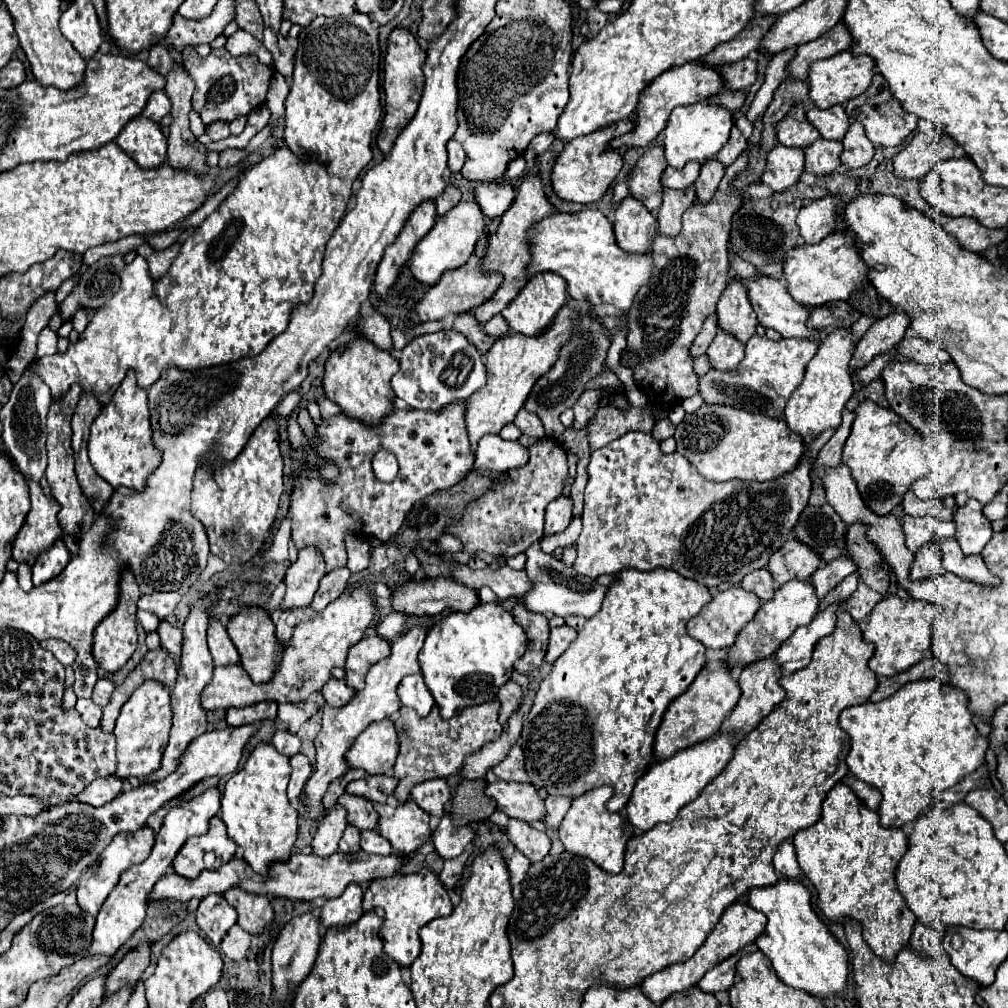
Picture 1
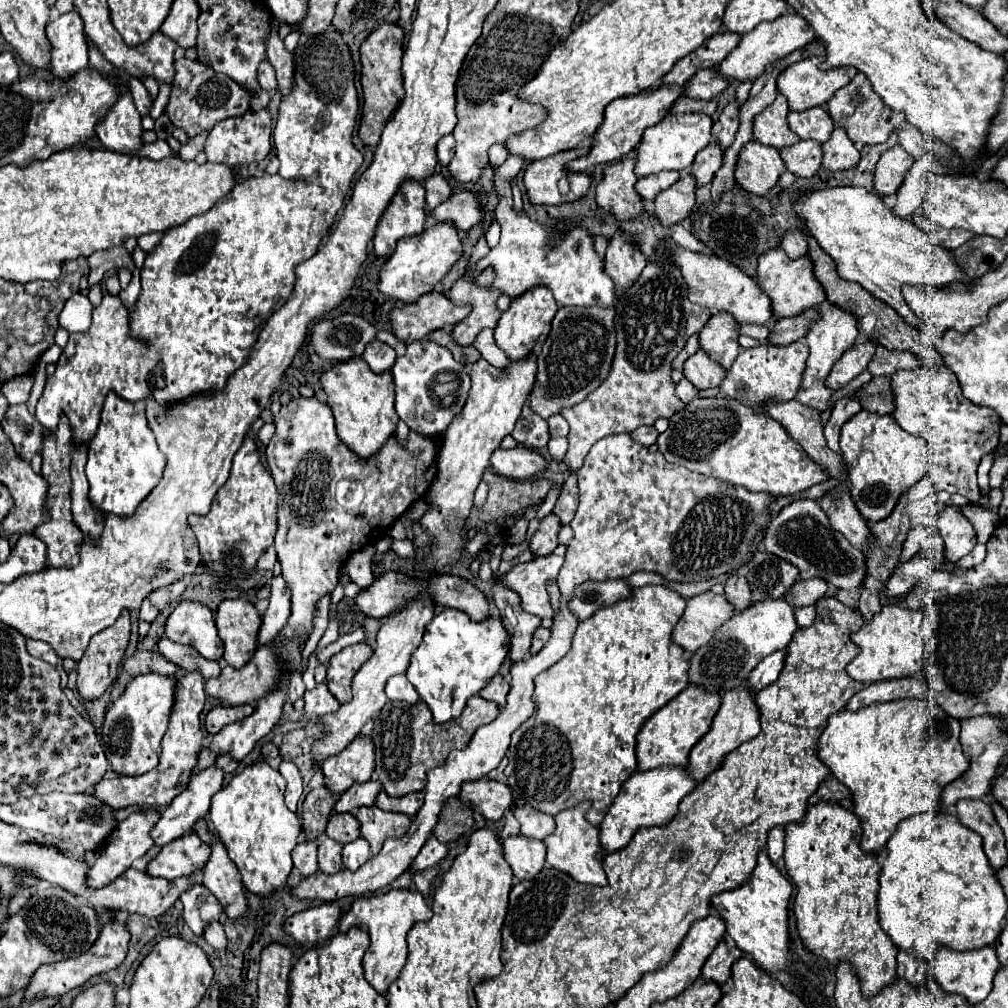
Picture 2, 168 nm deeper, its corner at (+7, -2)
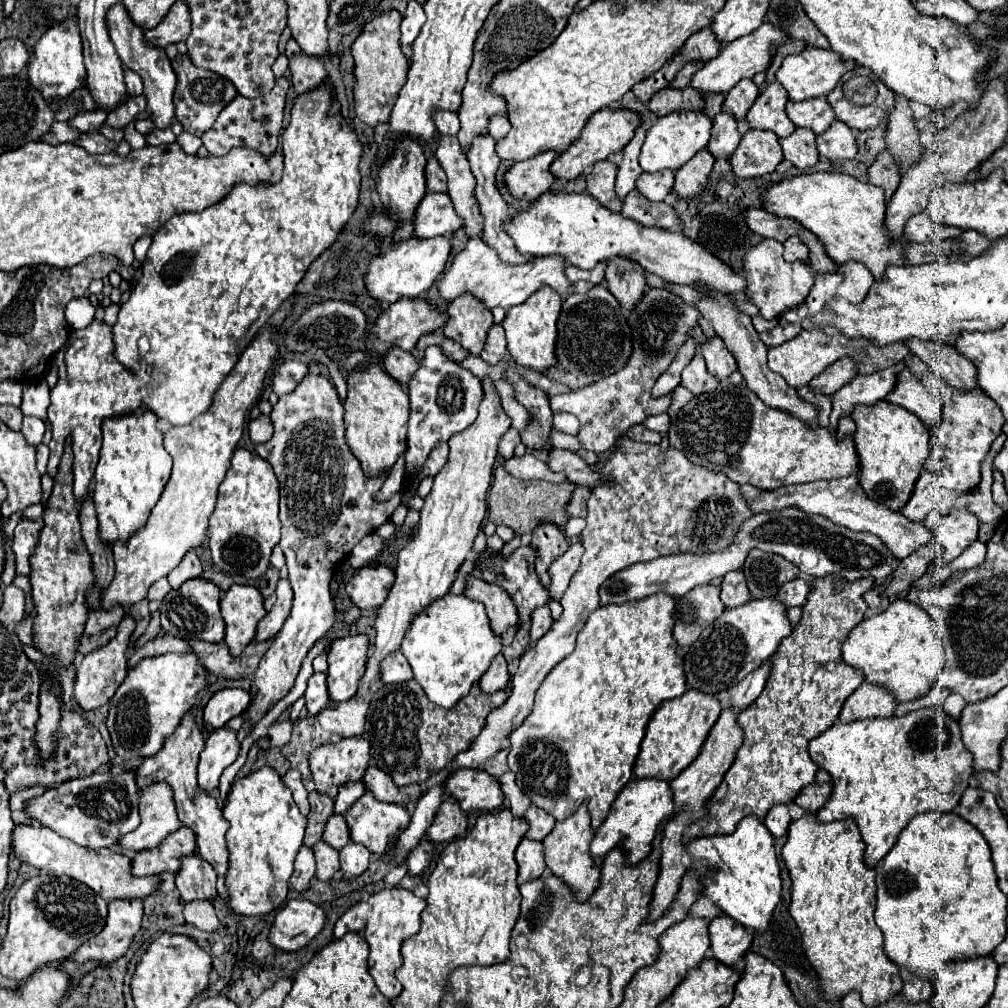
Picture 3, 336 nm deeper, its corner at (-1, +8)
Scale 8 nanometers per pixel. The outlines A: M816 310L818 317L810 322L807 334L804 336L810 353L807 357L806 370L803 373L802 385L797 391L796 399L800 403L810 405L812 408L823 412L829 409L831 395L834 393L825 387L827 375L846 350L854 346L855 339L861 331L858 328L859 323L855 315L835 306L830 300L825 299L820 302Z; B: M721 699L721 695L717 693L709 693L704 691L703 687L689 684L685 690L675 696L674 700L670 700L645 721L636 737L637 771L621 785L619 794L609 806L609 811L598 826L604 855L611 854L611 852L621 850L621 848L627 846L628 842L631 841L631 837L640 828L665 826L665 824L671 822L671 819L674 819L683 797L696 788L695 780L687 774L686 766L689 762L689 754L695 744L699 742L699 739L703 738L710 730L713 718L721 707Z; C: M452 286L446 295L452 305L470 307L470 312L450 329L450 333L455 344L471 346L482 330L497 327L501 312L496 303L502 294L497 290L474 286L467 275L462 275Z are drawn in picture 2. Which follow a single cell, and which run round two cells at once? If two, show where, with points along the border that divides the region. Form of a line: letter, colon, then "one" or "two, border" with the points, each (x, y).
A: one
B: two, border (685, 767), (663, 765), (653, 769), (637, 771)
C: one

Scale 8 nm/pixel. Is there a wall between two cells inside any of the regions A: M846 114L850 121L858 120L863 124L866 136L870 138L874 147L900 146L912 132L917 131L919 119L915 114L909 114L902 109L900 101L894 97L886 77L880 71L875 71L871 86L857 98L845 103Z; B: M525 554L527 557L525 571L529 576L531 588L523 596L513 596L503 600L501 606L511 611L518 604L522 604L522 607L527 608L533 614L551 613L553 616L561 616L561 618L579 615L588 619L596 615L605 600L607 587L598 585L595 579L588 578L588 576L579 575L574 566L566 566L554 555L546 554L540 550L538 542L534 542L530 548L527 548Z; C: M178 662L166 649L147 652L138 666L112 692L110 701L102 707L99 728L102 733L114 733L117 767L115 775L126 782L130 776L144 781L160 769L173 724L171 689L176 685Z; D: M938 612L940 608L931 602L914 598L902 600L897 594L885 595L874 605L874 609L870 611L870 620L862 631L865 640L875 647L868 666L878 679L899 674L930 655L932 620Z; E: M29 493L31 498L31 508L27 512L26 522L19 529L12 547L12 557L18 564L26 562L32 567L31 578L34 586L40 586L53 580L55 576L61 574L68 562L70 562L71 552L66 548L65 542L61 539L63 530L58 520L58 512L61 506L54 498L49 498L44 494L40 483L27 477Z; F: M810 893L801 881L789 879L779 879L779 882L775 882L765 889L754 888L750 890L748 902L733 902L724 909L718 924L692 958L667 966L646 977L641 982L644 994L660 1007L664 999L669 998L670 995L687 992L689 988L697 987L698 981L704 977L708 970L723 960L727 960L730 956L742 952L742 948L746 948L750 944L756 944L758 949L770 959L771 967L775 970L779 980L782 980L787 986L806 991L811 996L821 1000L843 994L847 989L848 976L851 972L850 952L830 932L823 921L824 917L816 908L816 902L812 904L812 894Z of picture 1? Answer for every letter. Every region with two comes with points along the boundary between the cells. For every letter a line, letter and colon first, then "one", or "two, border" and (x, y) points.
A: one
B: one
C: two, border (170, 689), (154, 679), (147, 679), (119, 709), (114, 722), (113, 732)
D: one
E: two, border (60, 539), (52, 547), (45, 549), (35, 558), (33, 567)
F: two, border (746, 902), (758, 909), (766, 919), (765, 928), (754, 941), (755, 943)

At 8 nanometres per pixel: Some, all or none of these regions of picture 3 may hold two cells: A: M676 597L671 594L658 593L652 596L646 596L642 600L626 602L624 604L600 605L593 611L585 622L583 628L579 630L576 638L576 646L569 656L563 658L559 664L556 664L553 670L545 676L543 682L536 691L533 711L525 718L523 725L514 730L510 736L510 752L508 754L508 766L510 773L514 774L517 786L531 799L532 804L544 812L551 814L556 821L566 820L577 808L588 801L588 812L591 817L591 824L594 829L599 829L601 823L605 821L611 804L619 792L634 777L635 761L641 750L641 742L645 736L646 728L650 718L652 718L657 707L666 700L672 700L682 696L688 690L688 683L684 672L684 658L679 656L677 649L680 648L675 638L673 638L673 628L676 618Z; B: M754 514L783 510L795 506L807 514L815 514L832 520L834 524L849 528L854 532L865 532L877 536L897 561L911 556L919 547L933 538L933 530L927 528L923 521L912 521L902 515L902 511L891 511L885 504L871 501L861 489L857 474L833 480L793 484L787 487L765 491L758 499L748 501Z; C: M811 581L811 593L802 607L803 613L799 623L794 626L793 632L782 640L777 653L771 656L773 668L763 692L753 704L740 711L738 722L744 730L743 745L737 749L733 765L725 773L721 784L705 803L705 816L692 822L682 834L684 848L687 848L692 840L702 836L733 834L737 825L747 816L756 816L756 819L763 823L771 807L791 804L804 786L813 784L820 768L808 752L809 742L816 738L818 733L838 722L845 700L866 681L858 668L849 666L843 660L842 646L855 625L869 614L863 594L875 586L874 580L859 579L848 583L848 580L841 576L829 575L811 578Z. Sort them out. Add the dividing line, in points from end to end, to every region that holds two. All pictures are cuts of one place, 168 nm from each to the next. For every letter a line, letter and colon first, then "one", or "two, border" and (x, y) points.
A: one
B: one
C: one

